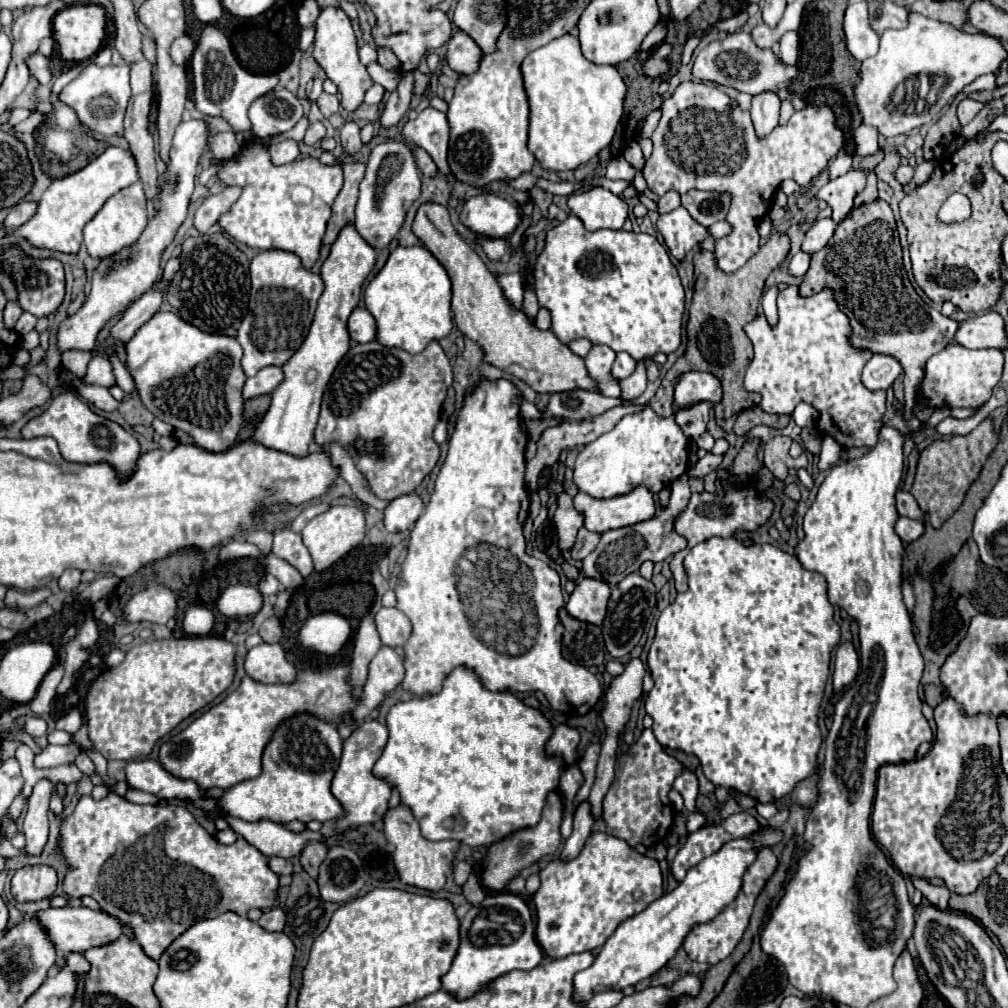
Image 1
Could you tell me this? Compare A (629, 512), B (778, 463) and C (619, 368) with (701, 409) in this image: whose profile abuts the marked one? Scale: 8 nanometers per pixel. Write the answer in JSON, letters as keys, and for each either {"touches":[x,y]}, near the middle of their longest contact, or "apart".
{"A":"apart","B":"apart","C":"apart"}

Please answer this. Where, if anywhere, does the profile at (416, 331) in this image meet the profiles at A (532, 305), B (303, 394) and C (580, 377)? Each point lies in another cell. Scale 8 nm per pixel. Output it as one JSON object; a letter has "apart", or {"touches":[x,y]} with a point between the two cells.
{"A":"apart","B":{"touches":[364,286]},"C":{"touches":[447,274]}}

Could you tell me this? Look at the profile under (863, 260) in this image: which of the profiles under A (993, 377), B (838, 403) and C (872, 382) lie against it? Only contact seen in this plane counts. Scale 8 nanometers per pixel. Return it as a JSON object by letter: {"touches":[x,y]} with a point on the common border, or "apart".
{"A":{"touches":[924,368]},"B":{"touches":[841,312]},"C":{"touches":[893,358]}}

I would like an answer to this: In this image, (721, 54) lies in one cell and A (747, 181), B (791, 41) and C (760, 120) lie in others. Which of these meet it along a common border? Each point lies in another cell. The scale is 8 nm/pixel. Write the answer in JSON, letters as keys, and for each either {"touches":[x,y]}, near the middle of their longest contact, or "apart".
{"A":{"touches":[703,81]},"B":{"touches":[785,62]},"C":{"touches":[764,92]}}

